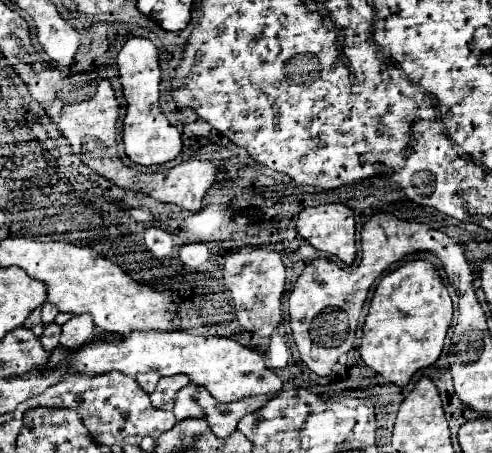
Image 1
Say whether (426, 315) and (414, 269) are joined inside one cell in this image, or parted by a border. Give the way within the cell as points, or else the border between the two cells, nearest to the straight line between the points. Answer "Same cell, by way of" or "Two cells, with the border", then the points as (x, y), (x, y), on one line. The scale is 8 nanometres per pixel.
Same cell, by way of (435, 305), (431, 296), (426, 288)

